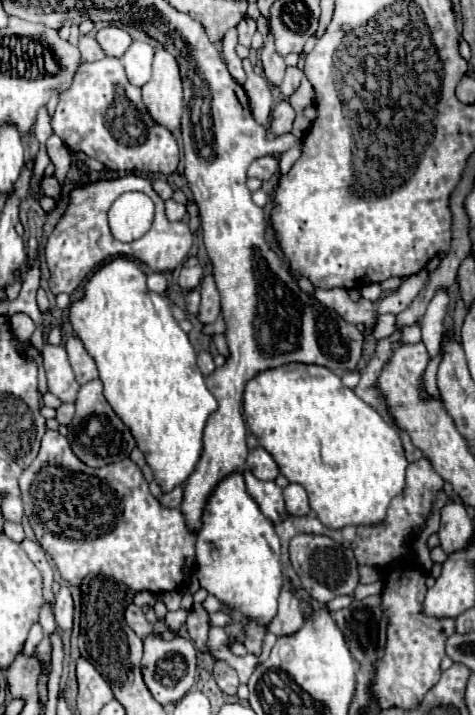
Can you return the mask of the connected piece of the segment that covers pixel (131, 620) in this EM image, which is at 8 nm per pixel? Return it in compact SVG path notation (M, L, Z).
M134 603L126 605L124 621L128 623L128 627L130 627L138 637L148 637L150 633L158 633L158 635L162 635L164 639L172 639L172 637L176 637L176 633L168 631L168 627L166 627L164 621L148 623L144 611L142 611L138 605L134 605Z

